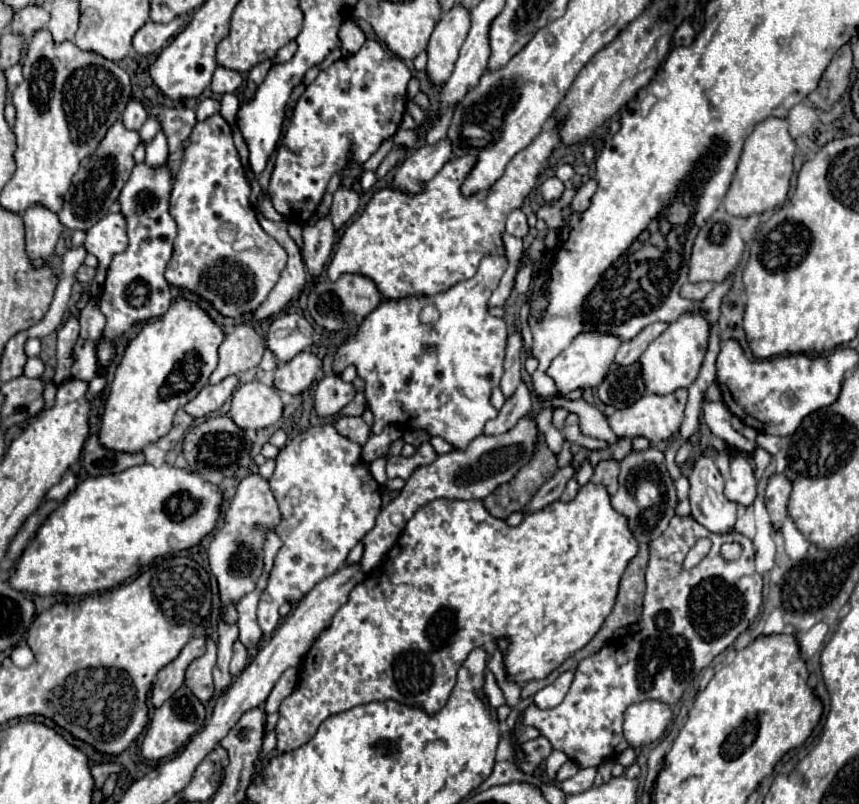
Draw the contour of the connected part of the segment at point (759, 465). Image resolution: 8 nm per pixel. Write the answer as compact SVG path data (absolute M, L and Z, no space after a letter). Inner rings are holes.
M758 447L753 452L752 456L755 463L755 473L754 473L755 479L758 483L762 477L764 470L766 469L768 464L771 462L772 455L768 453L766 450Z

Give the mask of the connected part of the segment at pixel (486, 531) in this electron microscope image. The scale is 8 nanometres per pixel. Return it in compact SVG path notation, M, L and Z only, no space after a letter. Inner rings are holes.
M595 483L583 485L579 489L577 497L569 503L553 501L545 509L541 509L533 515L527 515L523 519L523 523L517 525L517 527L509 527L505 521L489 515L489 511L483 507L483 501L435 499L435 501L423 505L411 517L411 521L407 523L399 541L389 549L389 553L385 555L379 569L369 573L367 579L351 591L349 601L339 609L339 613L335 613L335 617L331 621L331 627L327 627L319 635L315 645L305 655L303 665L301 665L301 673L299 673L299 683L297 683L295 691L287 699L283 699L281 705L279 705L277 751L287 753L287 751L293 751L293 749L299 749L307 741L311 741L311 737L315 737L315 731L319 729L321 721L325 721L327 717L331 717L335 713L343 713L347 709L353 709L357 705L371 703L371 701L395 699L395 701L405 703L405 705L415 705L415 707L423 705L427 713L439 711L447 703L447 699L453 691L457 669L467 659L467 655L475 647L483 647L487 641L495 641L499 635L505 635L505 637L511 639L509 655L503 661L509 681L523 683L523 681L531 681L531 679L545 679L567 657L571 657L575 651L583 649L595 637L595 633L601 629L605 617L611 613L611 609L615 605L615 593L619 589L621 575L625 573L625 569L627 569L629 561L635 557L635 553L639 553L639 543L635 541L631 529L627 529L627 517L623 517L621 513L617 513L611 507L611 495L607 493L607 489L603 489L603 485L595 485Z

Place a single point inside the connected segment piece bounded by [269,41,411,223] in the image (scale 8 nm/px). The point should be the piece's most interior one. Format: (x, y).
(353, 105)

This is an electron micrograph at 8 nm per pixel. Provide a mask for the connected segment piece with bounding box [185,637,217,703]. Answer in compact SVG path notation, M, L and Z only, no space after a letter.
M207 637L207 651L203 657L195 659L185 673L185 685L195 693L195 697L203 703L207 703L213 695L213 677L211 671L215 667L215 651L217 651L217 643Z

